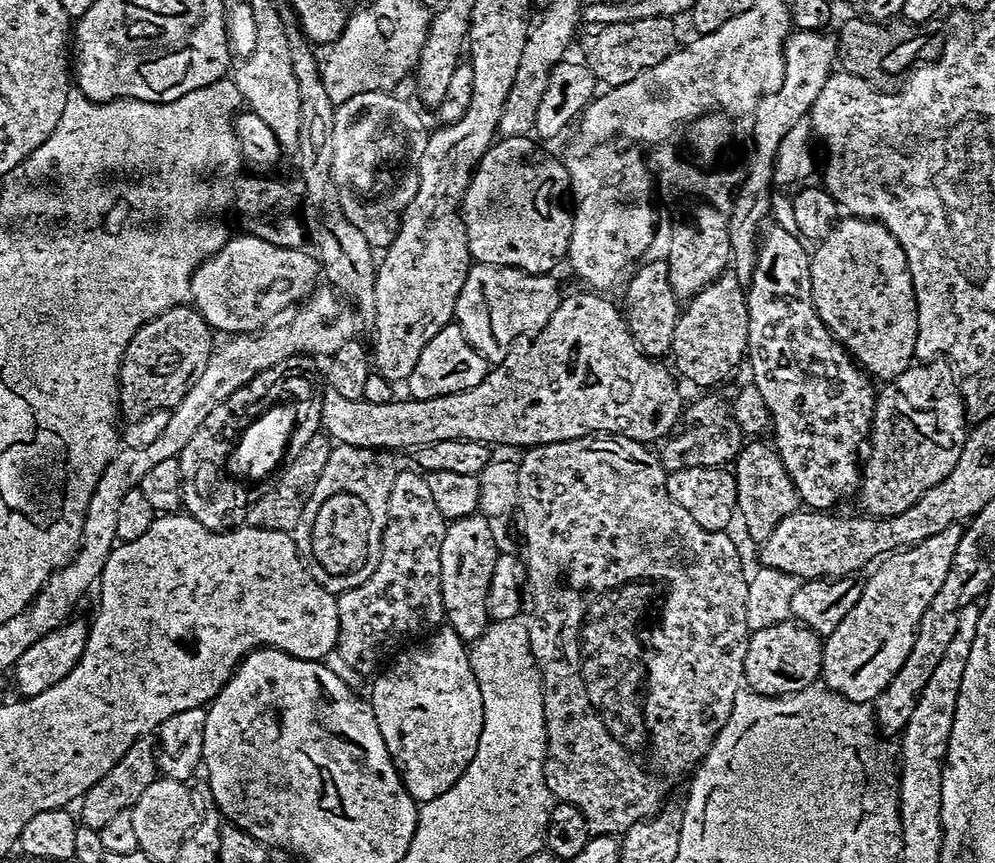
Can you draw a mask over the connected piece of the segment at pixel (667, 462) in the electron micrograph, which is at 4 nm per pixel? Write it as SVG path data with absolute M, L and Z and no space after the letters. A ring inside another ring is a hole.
M708 396L705 400L698 401L689 412L687 409L686 423L659 445L658 455L660 464L667 473L683 468L722 468L735 461L741 447L742 433L738 422L732 416L731 407Z

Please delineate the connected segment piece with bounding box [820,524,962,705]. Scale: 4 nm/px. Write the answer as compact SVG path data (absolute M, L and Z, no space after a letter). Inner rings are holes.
M952 524L946 530L942 530L942 534L934 534L922 542L909 544L906 548L887 553L871 569L872 577L863 581L864 589L858 602L854 602L854 606L850 609L850 614L842 618L841 624L830 635L823 637L824 649L820 667L823 687L829 688L831 692L837 692L850 702L871 705L878 698L878 694L882 694L882 690L890 686L890 678L894 678L894 674L902 670L902 662L906 662L914 646L918 622L922 622L926 606L934 602L934 594L938 594L938 589L950 570L950 562L954 562L961 531L961 525Z

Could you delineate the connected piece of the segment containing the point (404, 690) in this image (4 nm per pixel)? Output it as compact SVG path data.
M447 626L435 629L420 643L395 653L391 663L375 677L377 680L372 684L372 696L370 695L372 713L378 722L378 730L382 730L382 742L386 742L386 750L394 762L404 789L417 802L438 798L438 794L446 794L446 790L450 790L450 786L458 782L466 766L470 766L474 750L478 750L478 738L482 738L484 725L482 690L478 690L478 682L474 678L468 657L469 645L460 639L455 630Z

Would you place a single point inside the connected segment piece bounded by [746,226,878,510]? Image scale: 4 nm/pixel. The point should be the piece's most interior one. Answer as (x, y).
(820, 401)

